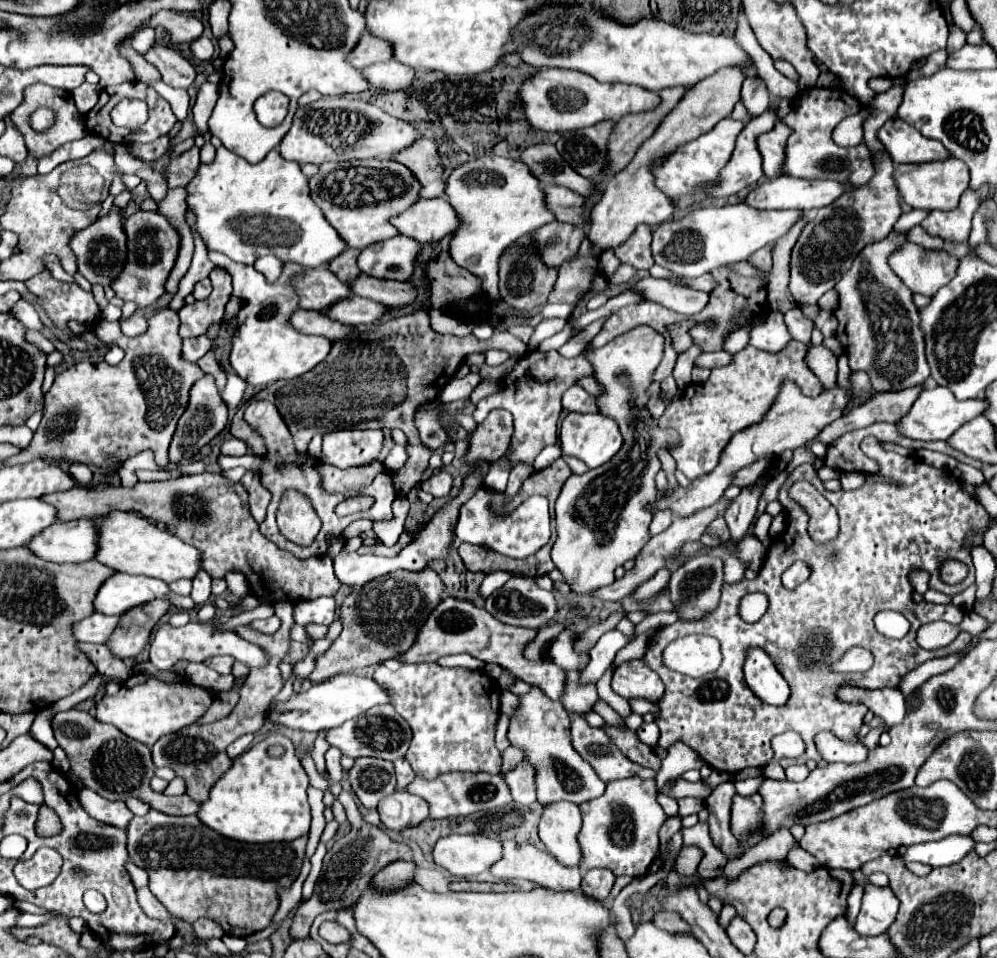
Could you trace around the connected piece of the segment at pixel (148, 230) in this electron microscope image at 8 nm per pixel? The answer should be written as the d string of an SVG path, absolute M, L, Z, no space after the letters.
M137 210L125 220L125 232L129 238L127 264L125 270L117 276L117 282L111 284L111 288L121 300L137 302L139 308L147 308L165 292L163 286L177 260L181 236L165 216L161 216L159 212L143 212L143 210Z

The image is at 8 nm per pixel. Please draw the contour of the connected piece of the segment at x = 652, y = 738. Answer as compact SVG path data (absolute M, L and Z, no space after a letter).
M643 722L643 724L639 726L639 730L637 730L637 736L639 736L639 740L641 740L643 744L655 748L655 746L657 746L657 740L659 740L659 728L657 728L655 722L651 722L651 724L645 724L645 722Z

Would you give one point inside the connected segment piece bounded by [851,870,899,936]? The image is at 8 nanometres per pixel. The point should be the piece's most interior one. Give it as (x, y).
(880, 905)

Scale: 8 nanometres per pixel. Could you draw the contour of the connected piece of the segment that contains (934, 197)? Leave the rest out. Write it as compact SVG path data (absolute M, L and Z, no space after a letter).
M949 158L945 162L901 164L895 170L895 182L903 200L911 208L953 210L959 204L961 194L969 188L969 168L957 158Z

